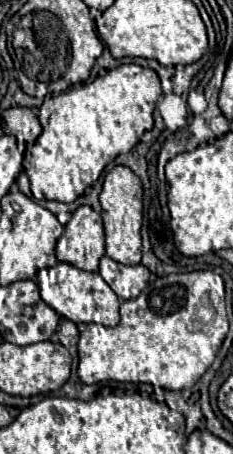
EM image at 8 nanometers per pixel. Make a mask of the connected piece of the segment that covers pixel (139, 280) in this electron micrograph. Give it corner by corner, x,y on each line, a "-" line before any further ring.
107,255
101,259
99,273
119,299
137,297
149,283
149,269
145,265
121,265

